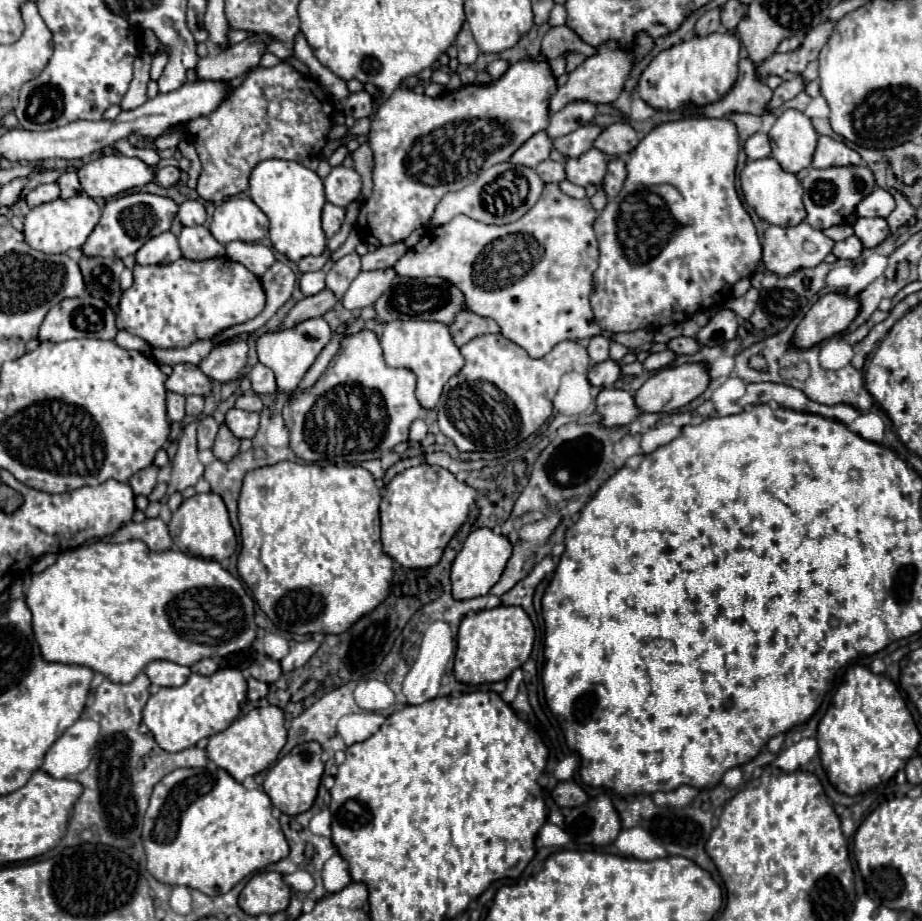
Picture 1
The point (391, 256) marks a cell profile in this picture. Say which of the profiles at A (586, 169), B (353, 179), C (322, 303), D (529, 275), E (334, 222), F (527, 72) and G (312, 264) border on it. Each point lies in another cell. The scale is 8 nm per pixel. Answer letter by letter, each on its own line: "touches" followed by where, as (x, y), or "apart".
A: apart
B: apart
C: apart
D: touches (400, 257)
E: apart
F: touches (389, 244)
G: apart

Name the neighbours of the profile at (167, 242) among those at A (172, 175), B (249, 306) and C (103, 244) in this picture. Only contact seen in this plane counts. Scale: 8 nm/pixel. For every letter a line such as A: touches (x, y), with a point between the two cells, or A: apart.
A: apart
B: touches (159, 264)
C: touches (151, 238)

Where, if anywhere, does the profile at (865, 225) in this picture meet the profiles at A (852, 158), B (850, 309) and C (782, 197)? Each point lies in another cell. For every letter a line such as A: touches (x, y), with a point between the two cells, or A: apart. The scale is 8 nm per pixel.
A: apart
B: apart
C: apart

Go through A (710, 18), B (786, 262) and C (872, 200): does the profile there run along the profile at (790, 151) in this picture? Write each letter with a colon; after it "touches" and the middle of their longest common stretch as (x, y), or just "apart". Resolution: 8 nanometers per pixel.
A: apart
B: apart
C: apart

